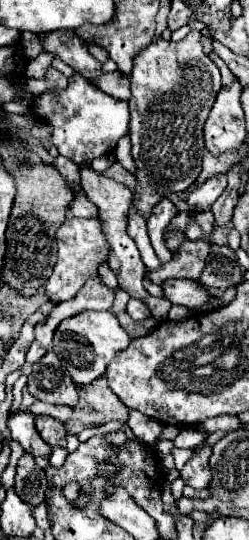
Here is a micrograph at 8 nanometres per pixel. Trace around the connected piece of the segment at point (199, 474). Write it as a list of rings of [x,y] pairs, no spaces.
[[[203,447],[199,449],[181,469],[181,479],[193,487],[193,489],[203,489],[209,481],[211,481],[211,469],[209,469],[209,455],[211,455],[211,447]]]

